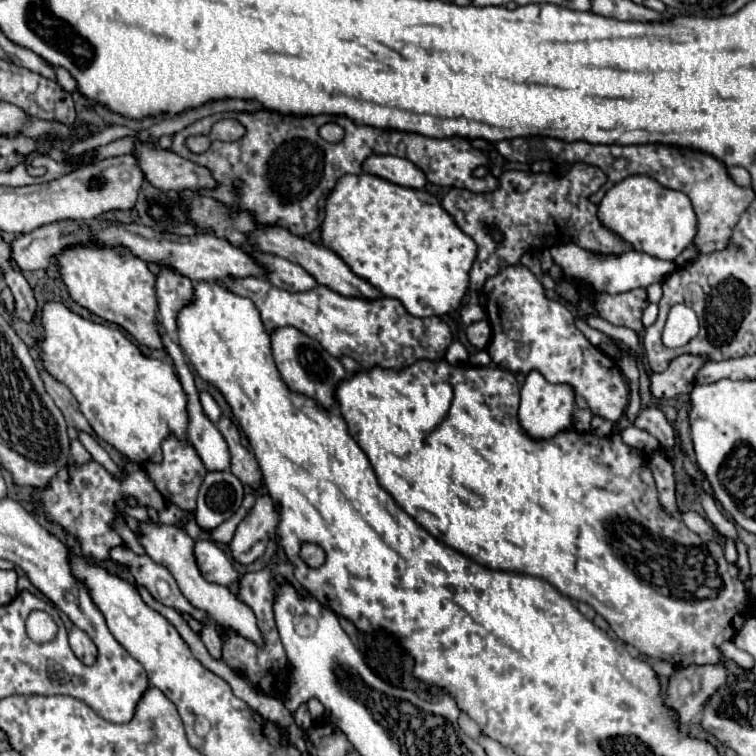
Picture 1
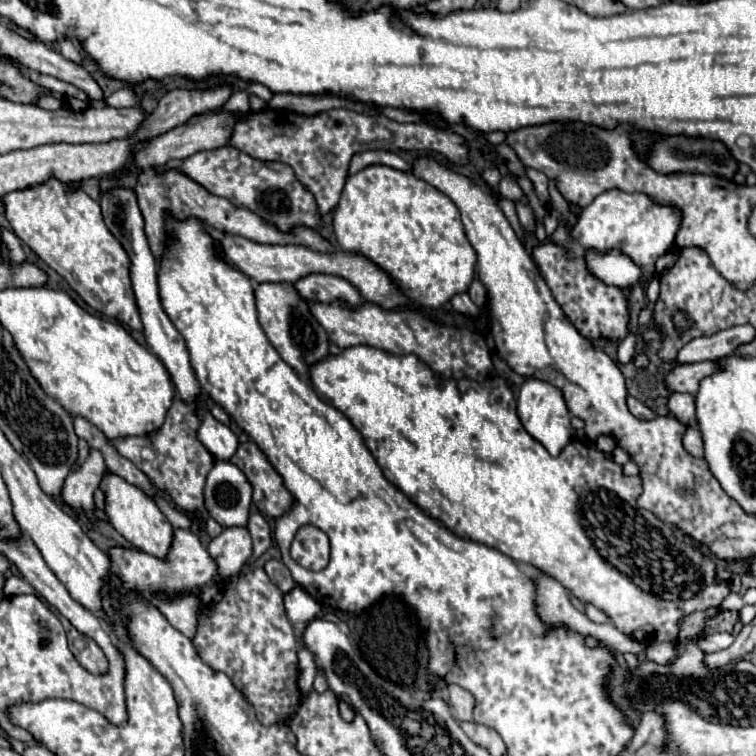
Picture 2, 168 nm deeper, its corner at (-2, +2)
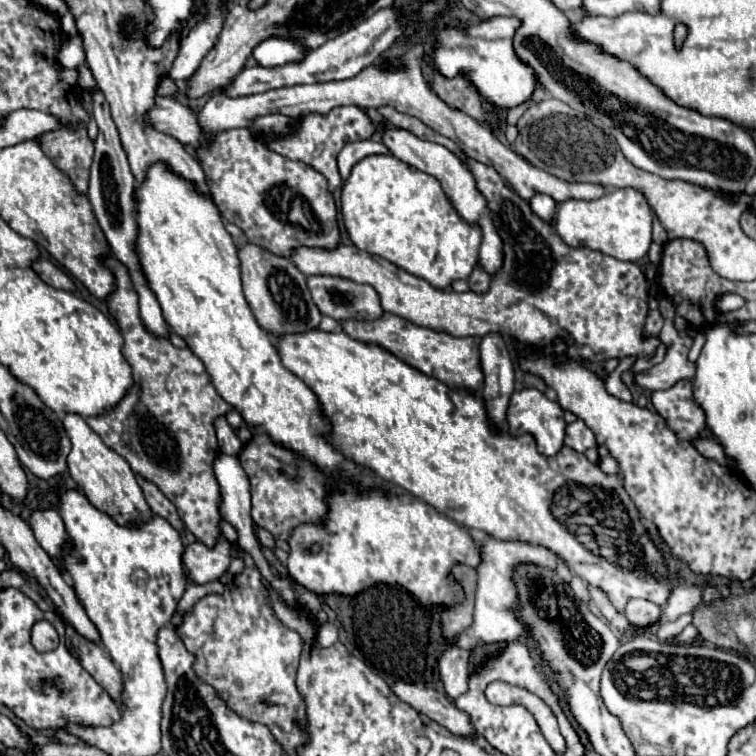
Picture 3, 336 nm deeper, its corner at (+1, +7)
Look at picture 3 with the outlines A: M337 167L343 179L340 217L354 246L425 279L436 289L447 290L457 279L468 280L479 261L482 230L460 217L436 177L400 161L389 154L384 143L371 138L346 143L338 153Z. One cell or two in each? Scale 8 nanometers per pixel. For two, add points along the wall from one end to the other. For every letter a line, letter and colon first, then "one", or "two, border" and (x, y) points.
A: two, border (388, 154), (378, 153), (364, 156), (351, 169), (344, 182)

